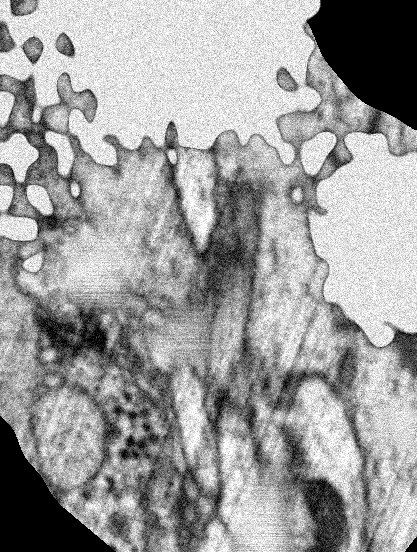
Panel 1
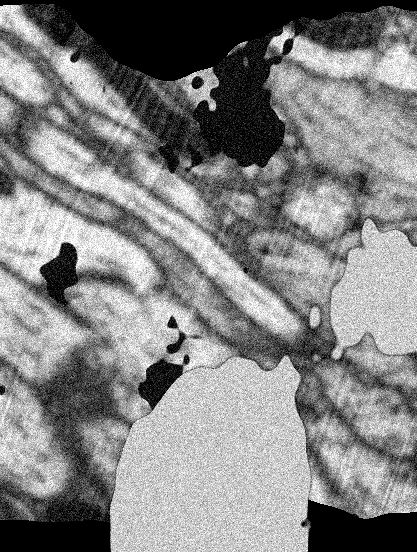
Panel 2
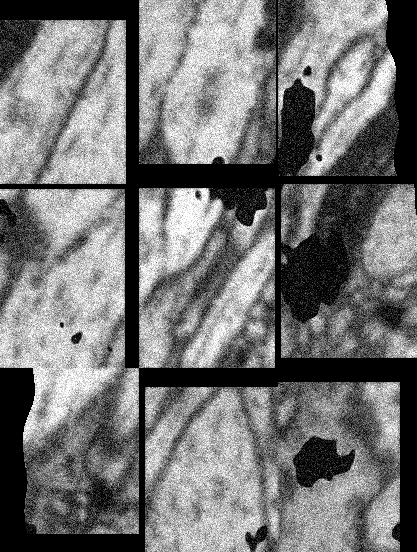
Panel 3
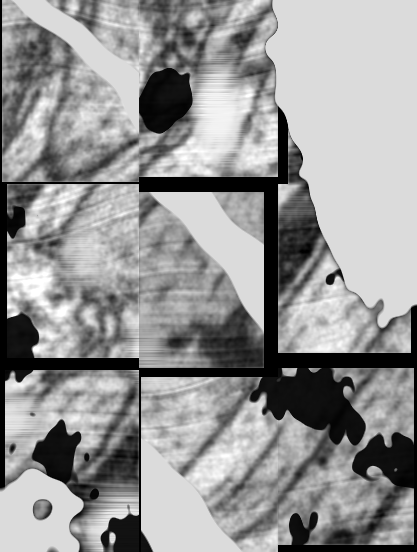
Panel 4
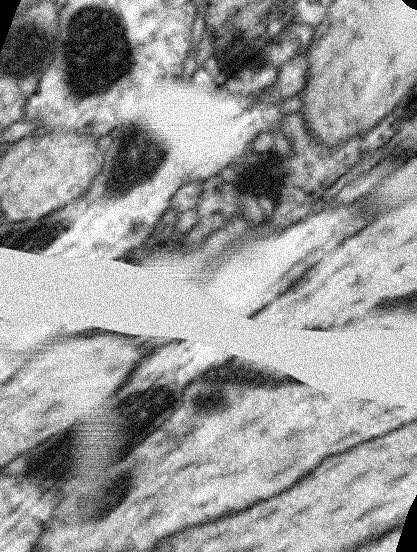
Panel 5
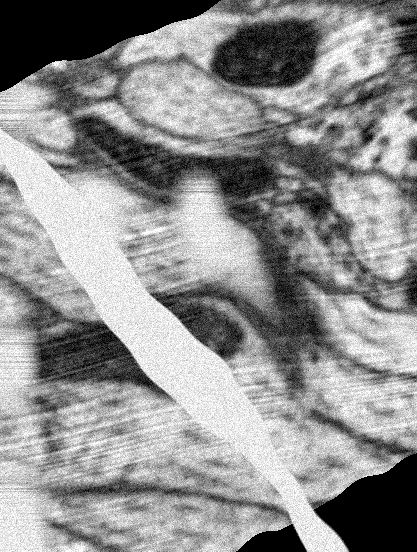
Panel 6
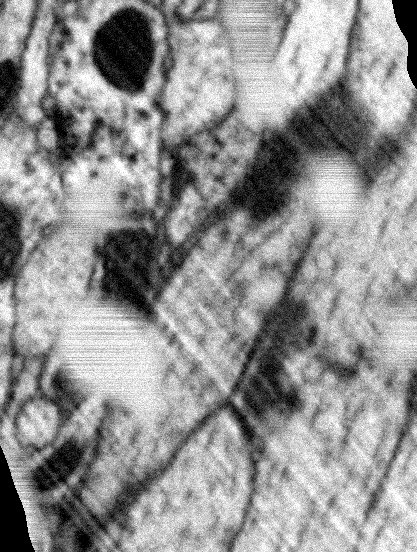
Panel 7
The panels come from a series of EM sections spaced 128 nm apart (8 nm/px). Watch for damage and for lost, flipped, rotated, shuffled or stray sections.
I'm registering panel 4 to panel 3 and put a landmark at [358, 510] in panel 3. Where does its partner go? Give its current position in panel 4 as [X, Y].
[72, 219]

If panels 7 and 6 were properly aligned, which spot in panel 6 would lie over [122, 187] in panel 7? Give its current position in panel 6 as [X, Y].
[311, 156]

